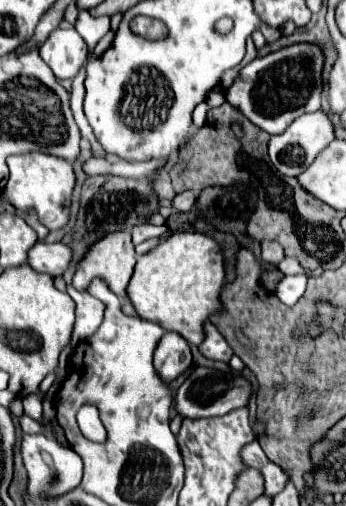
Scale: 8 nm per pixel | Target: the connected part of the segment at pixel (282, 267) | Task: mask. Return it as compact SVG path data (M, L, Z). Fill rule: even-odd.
M284 258L284 260L278 264L278 270L284 272L284 274L306 274L306 276L312 276L310 270L300 268L300 262L296 262L296 260L292 260L292 258Z

